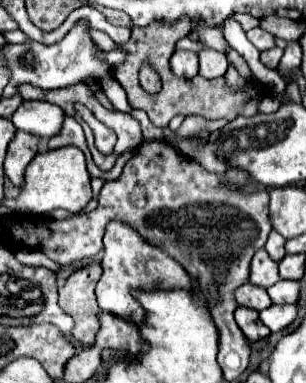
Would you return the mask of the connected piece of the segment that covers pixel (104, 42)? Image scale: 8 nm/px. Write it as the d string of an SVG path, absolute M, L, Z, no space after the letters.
M90 30L90 38L98 44L98 48L102 48L102 50L114 50L116 48L116 44L108 38L108 34L104 34L104 32L98 32L98 30Z

